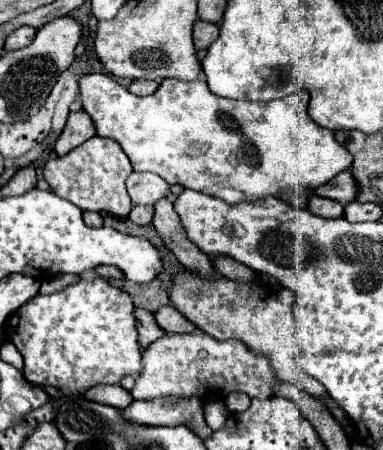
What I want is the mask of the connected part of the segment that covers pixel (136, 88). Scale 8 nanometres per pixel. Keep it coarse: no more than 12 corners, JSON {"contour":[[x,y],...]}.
{"contour":[[153,80],[131,82],[129,92],[135,96],[153,94],[159,84]]}

